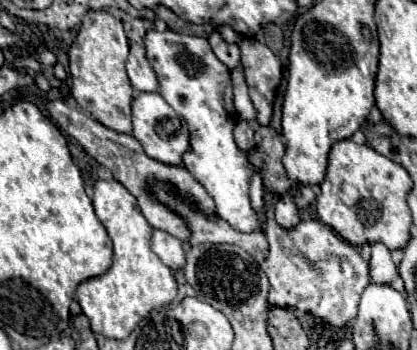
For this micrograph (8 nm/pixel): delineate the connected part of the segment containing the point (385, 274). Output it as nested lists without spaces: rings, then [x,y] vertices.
[[[383,243],[373,245],[369,275],[371,275],[371,281],[379,285],[391,285],[399,277],[399,271],[391,261],[391,251]]]

